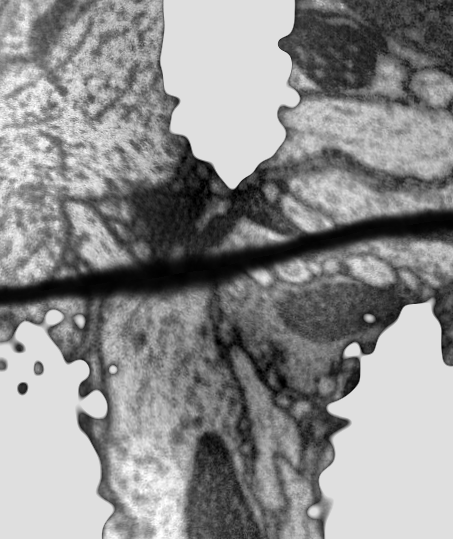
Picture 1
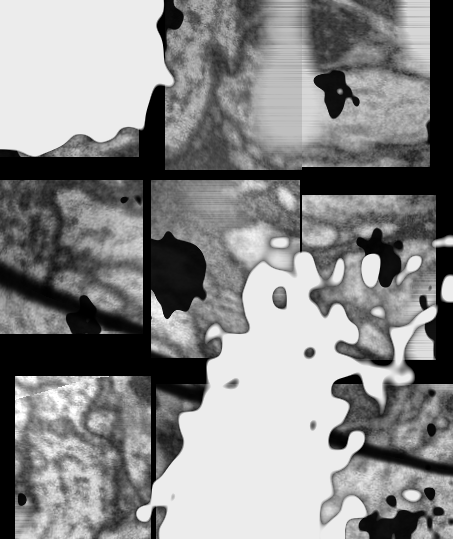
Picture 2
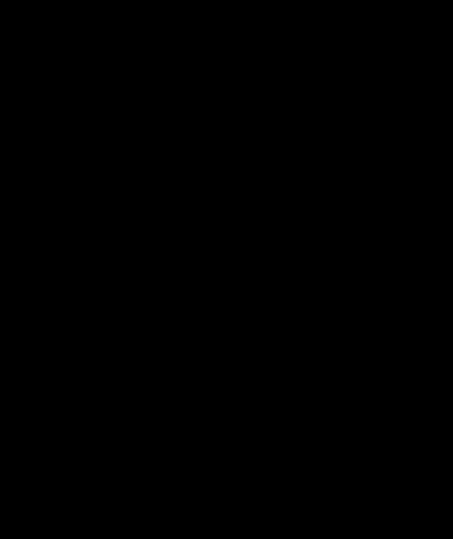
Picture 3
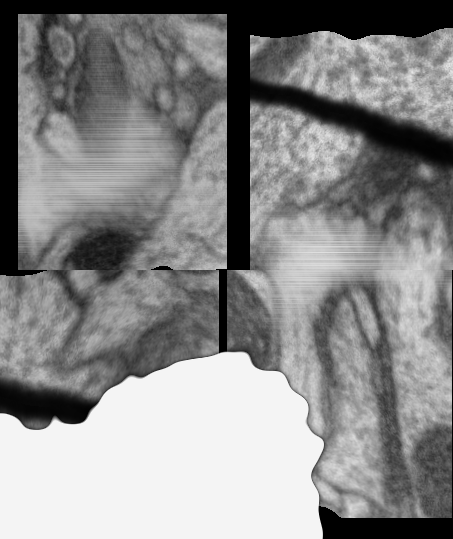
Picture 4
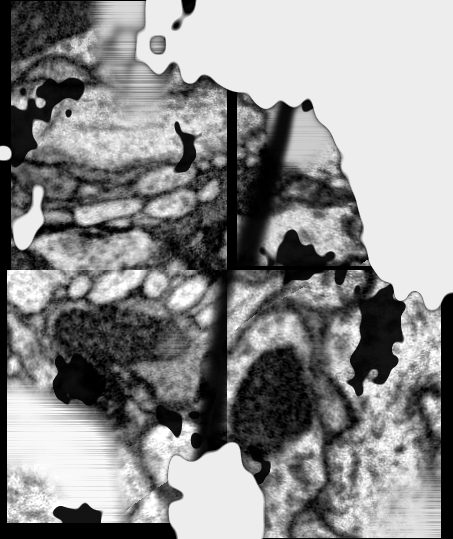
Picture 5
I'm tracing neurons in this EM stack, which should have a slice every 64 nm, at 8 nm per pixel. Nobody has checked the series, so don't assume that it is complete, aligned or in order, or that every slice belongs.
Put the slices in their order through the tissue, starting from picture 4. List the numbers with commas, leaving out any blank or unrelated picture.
4, 1, 2, 5

